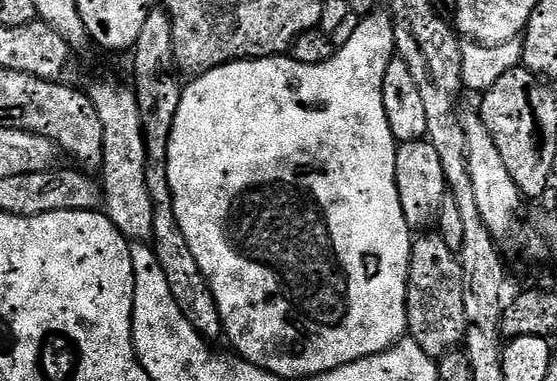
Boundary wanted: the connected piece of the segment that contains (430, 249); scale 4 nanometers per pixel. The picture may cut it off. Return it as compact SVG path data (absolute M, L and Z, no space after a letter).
M425 233L413 240L413 256L409 262L409 329L413 342L423 349L423 353L434 357L449 354L465 343L465 292L467 280L461 270L458 252L452 251L447 241L439 233Z

